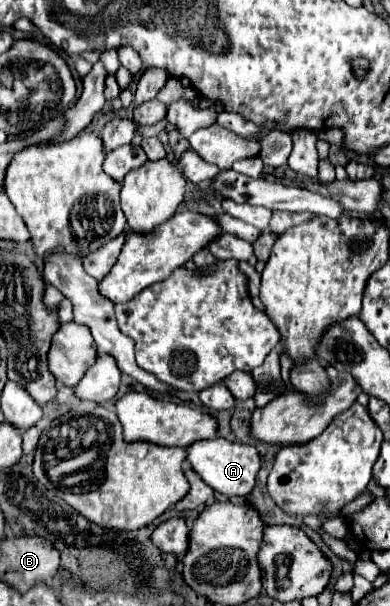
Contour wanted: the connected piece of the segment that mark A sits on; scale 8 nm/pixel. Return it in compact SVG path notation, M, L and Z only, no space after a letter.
M211 438L211 440L199 440L195 444L189 444L185 450L191 468L215 492L221 492L223 496L247 496L253 490L257 470L259 470L259 456L253 446L235 444L225 438Z

